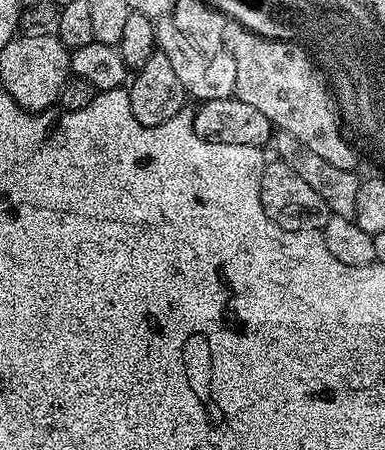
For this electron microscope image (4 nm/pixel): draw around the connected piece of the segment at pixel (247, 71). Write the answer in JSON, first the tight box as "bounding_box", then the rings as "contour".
{"bounding_box":[235,36,358,171],"contour":[[[261,36],[253,42],[235,46],[235,95],[266,115],[274,129],[294,135],[299,142],[319,154],[324,161],[351,171],[358,167],[356,147],[345,147],[337,135],[334,110],[327,110],[317,98],[321,92],[309,72],[308,61],[292,42],[273,41],[271,36]]]}

